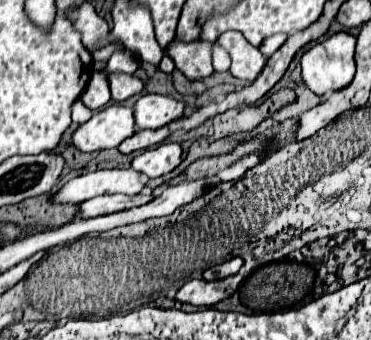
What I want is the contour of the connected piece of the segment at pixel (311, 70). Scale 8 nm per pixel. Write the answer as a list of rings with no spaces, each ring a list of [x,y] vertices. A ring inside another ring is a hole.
[[[345,32],[315,44],[301,58],[303,84],[317,96],[349,86],[355,76],[353,50],[355,38]]]

